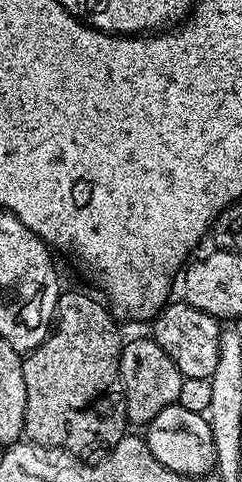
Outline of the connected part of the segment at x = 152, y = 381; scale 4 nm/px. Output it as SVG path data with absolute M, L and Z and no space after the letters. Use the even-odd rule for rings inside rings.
M151 336L133 338L124 343L119 360L121 383L125 389L125 417L130 423L147 424L163 412L163 408L174 405L181 387L181 373L175 368L175 360L159 348L157 341Z

